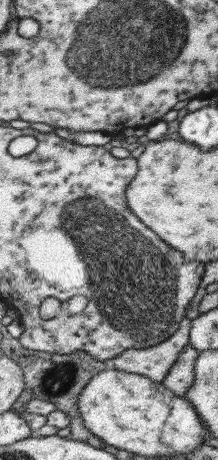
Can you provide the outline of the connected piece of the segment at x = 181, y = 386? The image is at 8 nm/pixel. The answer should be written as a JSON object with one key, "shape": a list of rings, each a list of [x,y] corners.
{"shape":[[[186,342],[186,346],[178,354],[176,363],[161,381],[161,384],[176,397],[185,399],[188,388],[193,384],[196,356],[197,352],[190,347],[190,342]]]}

